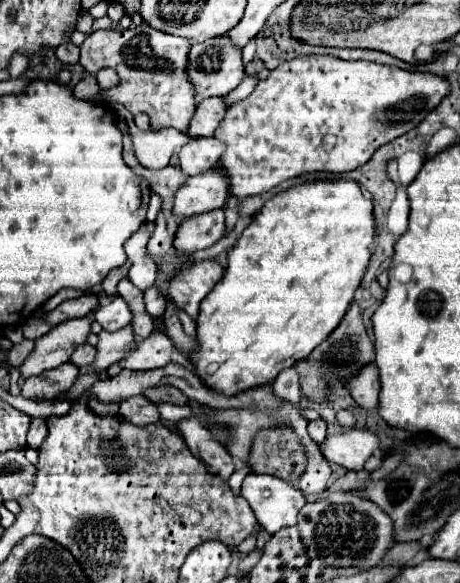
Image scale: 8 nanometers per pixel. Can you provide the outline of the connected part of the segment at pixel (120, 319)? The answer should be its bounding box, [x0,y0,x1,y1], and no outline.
[94,297,132,331]

